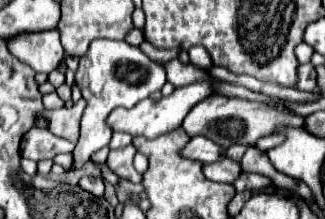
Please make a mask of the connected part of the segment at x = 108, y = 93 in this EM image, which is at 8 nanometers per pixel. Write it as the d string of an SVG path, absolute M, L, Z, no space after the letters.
M93 40L89 52L79 60L75 82L81 88L87 108L81 120L81 136L73 150L71 170L83 168L93 152L109 146L113 130L107 126L107 116L115 108L133 108L141 100L149 98L153 92L161 90L167 78L165 78L165 68L153 62L151 58L147 58L141 52L141 48L129 46L123 40Z

